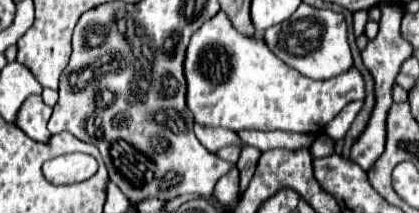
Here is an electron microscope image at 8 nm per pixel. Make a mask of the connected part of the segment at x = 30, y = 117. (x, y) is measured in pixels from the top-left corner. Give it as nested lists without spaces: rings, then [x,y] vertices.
[[[32,94],[32,96],[26,98],[26,102],[22,104],[22,108],[18,112],[18,126],[32,140],[48,142],[50,136],[52,136],[46,128],[48,120],[50,120],[50,114],[52,114],[52,108],[46,106],[38,94]]]

